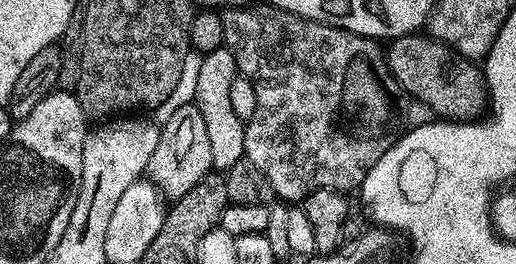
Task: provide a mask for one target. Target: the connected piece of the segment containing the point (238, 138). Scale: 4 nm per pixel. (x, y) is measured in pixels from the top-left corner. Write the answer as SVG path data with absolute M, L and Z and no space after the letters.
M220 46L203 55L199 64L199 76L195 76L195 88L193 89L193 102L203 112L203 124L207 124L207 137L211 144L211 160L213 170L224 172L231 168L231 164L239 164L239 160L245 157L245 123L235 116L231 105L231 82L239 77L237 61L232 50L228 46Z

